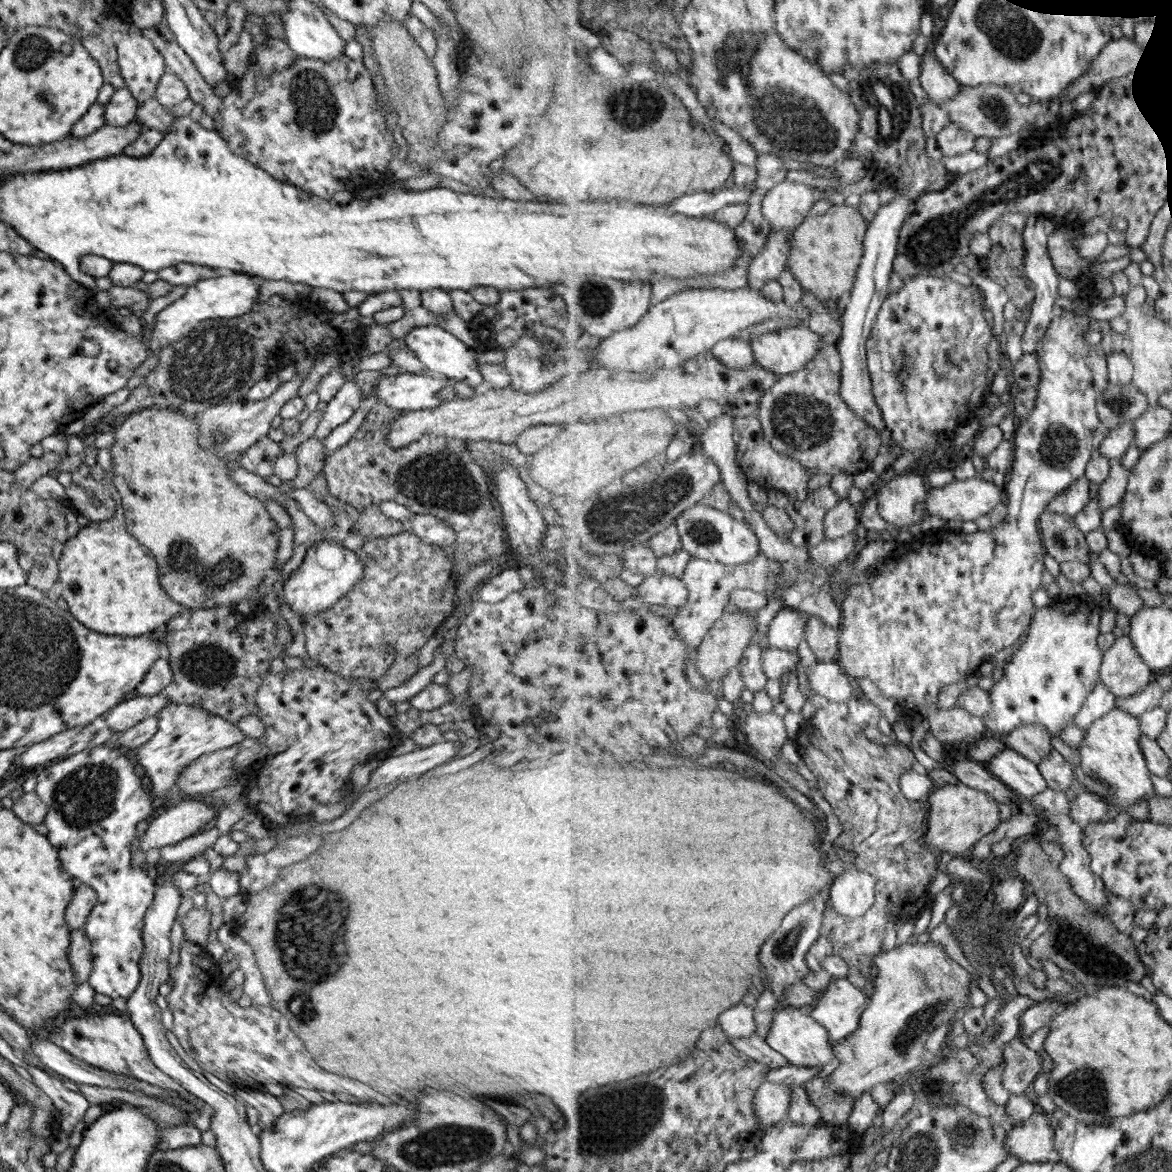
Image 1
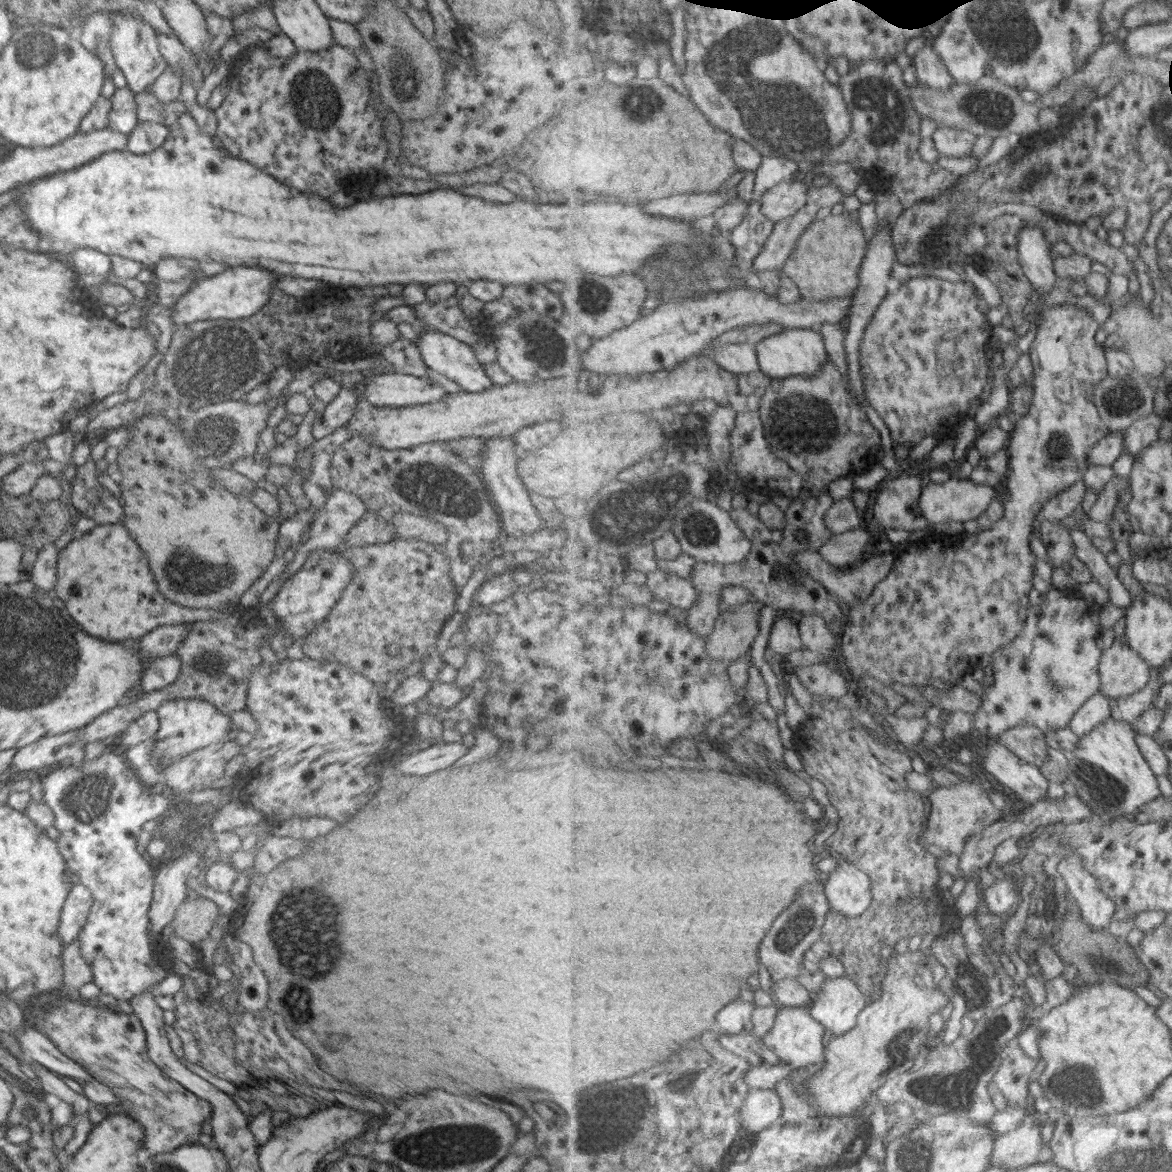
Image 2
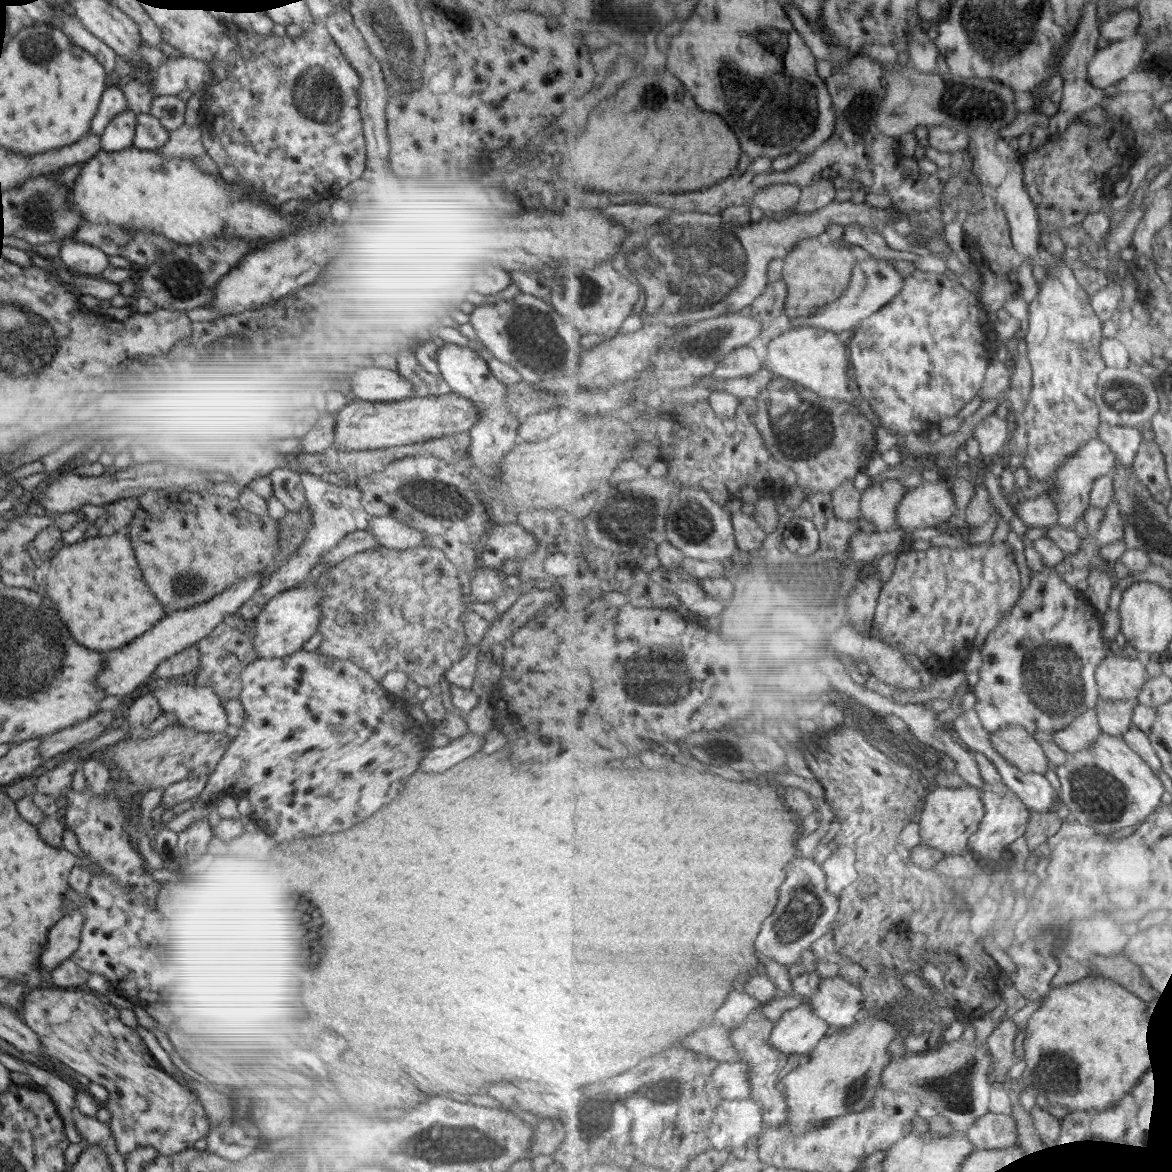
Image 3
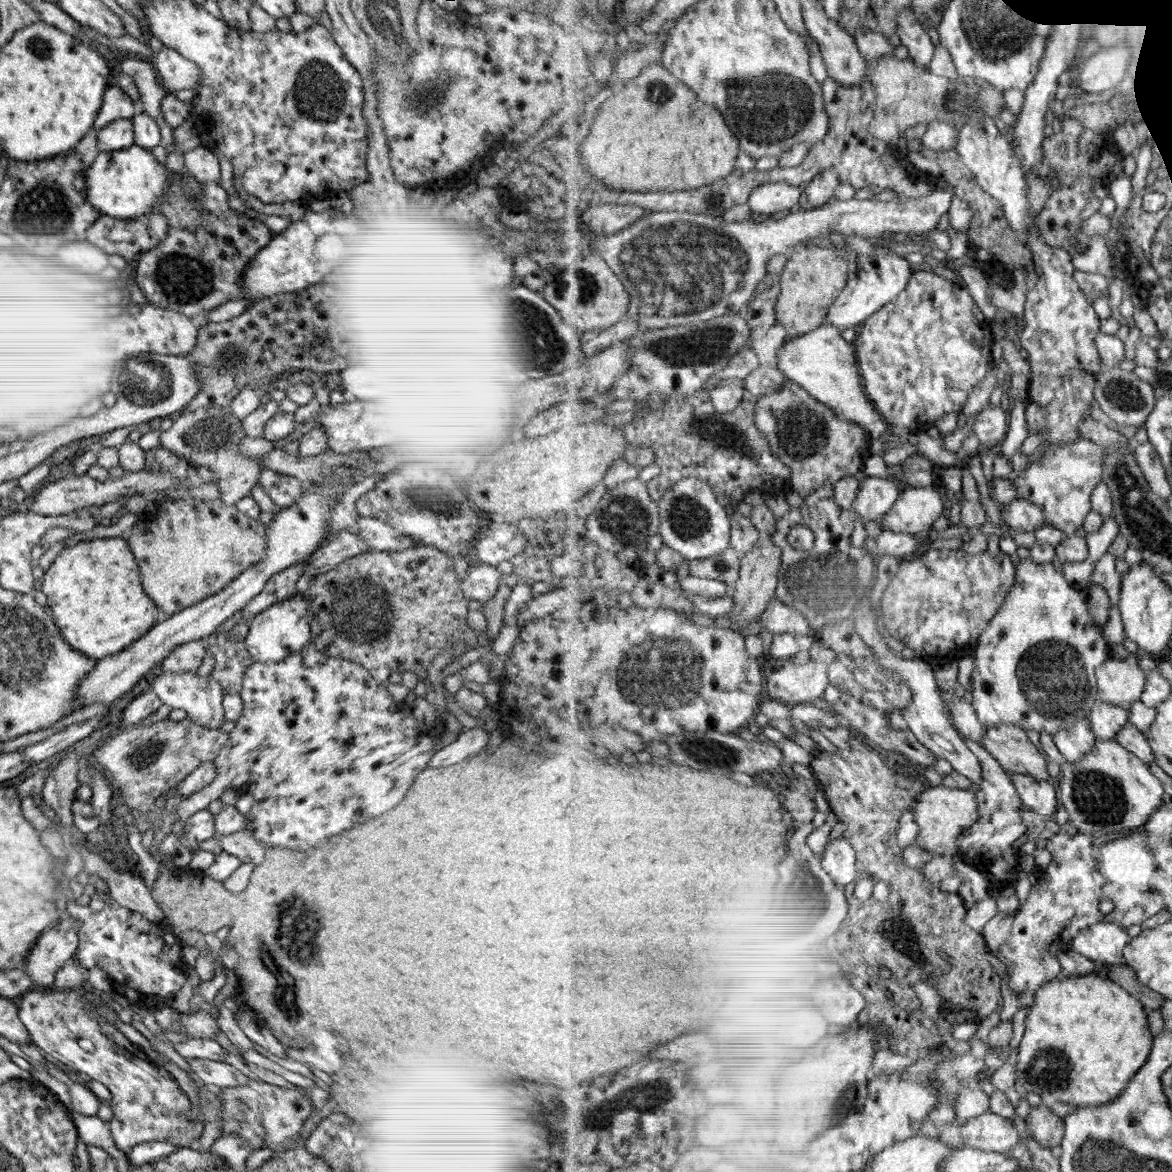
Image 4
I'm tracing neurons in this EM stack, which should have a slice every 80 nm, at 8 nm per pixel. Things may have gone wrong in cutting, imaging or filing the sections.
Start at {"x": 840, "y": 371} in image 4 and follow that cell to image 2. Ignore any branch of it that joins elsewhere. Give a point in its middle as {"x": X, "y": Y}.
{"x": 796, "y": 351}

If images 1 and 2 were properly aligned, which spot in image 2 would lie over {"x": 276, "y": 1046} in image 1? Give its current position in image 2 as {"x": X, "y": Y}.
{"x": 276, "y": 1046}

